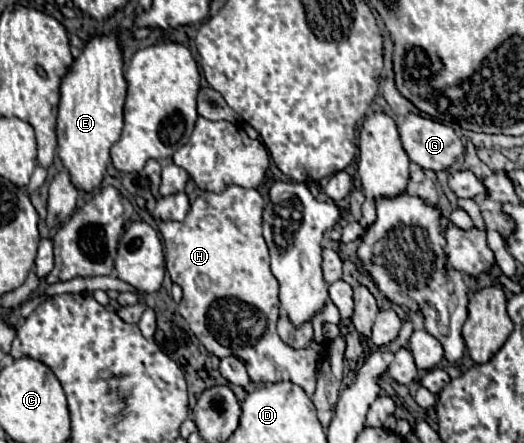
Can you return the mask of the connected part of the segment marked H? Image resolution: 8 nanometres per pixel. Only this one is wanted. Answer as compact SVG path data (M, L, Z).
M229 186L223 192L203 192L193 204L185 220L181 222L159 222L165 244L165 262L171 280L183 288L183 298L179 302L181 316L189 322L191 332L211 354L233 354L245 360L247 372L253 382L281 382L289 380L305 390L307 396L315 392L315 360L319 350L325 346L311 342L309 348L293 350L277 334L279 302L277 302L277 280L269 268L269 250L261 236L261 216L263 216L263 196L257 190L247 190L241 186Z

